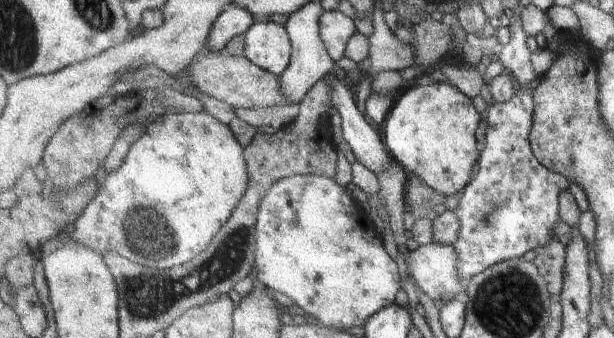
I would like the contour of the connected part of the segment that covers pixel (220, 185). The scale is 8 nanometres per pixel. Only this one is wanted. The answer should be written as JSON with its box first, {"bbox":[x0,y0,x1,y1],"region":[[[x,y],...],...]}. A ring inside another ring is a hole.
{"bbox":[40,112,249,270],"region":[[[207,112],[168,113],[147,125],[142,136],[130,146],[117,170],[106,174],[95,199],[75,222],[75,228],[40,248],[40,258],[49,256],[71,242],[81,242],[101,256],[117,252],[127,260],[155,270],[169,270],[186,264],[207,251],[215,236],[230,221],[235,208],[249,188],[244,148],[228,124]]]}

